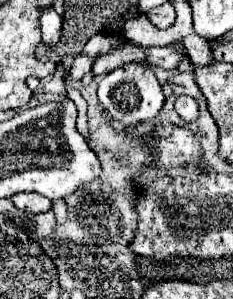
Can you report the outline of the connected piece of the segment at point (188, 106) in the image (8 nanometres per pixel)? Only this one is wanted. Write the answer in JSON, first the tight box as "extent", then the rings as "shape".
{"extent":[174,96,198,122],"shape":[[[179,96],[174,104],[174,108],[186,122],[192,122],[198,117],[198,104],[190,96]]]}

